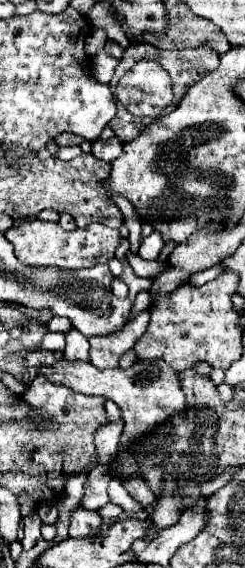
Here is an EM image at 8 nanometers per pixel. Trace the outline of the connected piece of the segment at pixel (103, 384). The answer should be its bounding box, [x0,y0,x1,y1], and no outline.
[38,359,184,453]

